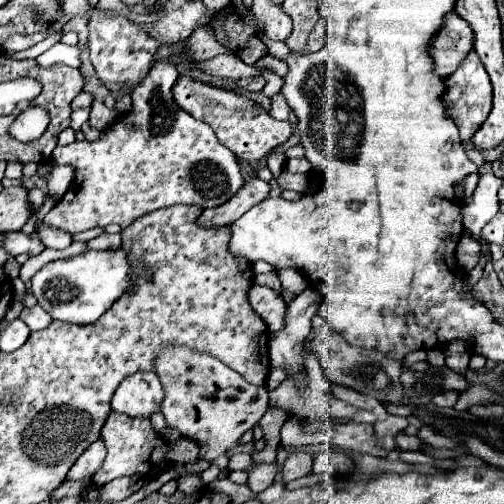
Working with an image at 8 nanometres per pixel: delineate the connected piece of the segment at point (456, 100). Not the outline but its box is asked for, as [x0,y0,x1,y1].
[441,50,493,142]

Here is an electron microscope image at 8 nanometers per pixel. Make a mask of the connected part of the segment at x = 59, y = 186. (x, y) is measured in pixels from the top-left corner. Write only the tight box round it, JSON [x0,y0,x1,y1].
[47,164,75,198]

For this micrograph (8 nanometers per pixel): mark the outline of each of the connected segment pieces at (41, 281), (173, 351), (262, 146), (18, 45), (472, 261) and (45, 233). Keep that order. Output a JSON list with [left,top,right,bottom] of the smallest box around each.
[[31,250,133,324],[155,348,269,462],[173,76,293,164],[5,32,49,52],[457,236,481,272],[37,224,73,248]]

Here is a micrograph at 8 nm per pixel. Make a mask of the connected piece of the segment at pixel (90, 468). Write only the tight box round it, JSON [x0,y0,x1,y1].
[67,440,105,480]

